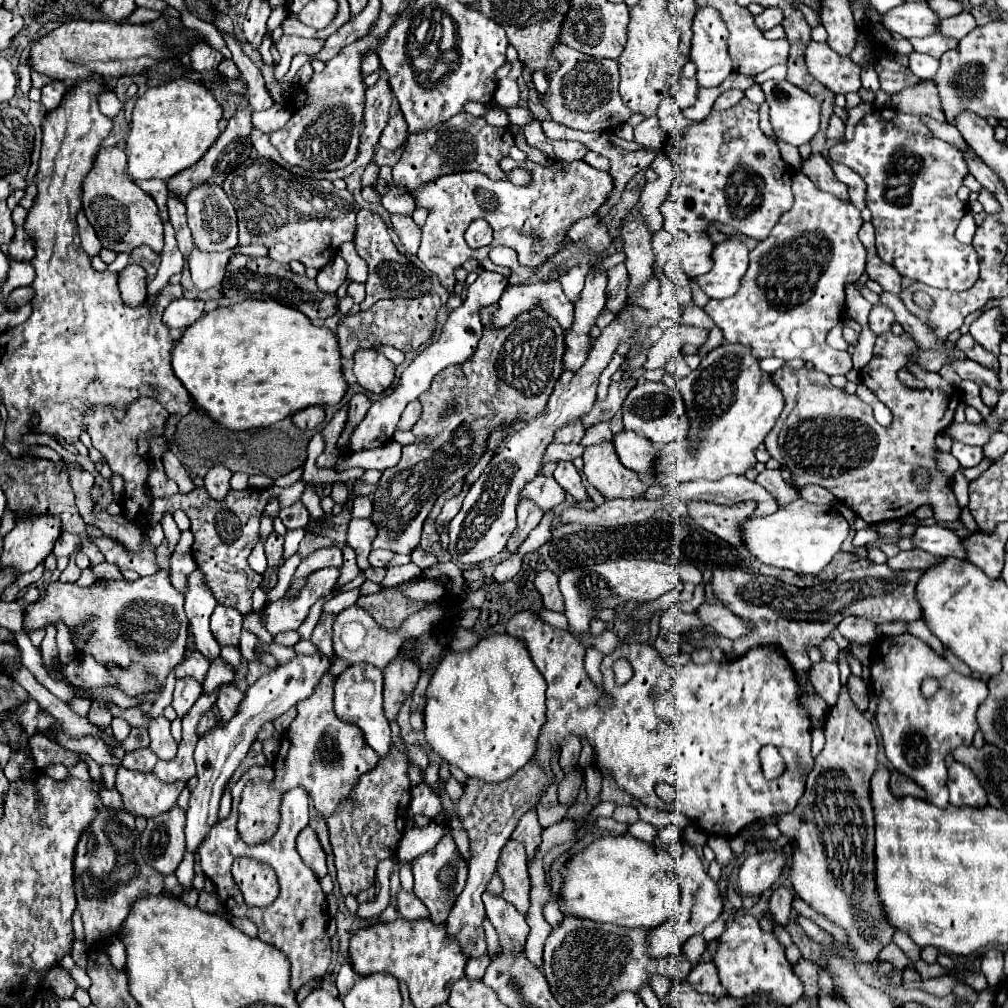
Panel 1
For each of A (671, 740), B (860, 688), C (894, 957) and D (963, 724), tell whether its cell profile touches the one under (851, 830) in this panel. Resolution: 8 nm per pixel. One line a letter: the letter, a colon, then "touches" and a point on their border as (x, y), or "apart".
A: touches (802, 793)
B: touches (853, 702)
C: touches (882, 948)
D: touches (876, 732)

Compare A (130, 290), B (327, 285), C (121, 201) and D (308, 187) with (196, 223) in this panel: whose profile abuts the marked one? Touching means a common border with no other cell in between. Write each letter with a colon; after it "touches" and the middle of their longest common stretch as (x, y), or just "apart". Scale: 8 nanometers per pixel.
A: apart
B: apart
C: apart
D: touches (235, 212)

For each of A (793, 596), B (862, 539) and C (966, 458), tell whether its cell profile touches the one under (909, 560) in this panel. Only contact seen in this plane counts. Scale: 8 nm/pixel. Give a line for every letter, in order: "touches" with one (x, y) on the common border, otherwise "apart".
A: touches (902, 570)
B: apart
C: apart

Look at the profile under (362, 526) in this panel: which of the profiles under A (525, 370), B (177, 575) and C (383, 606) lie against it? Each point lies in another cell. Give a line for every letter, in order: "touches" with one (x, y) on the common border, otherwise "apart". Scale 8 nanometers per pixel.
A: touches (376, 531)
B: apart
C: apart

